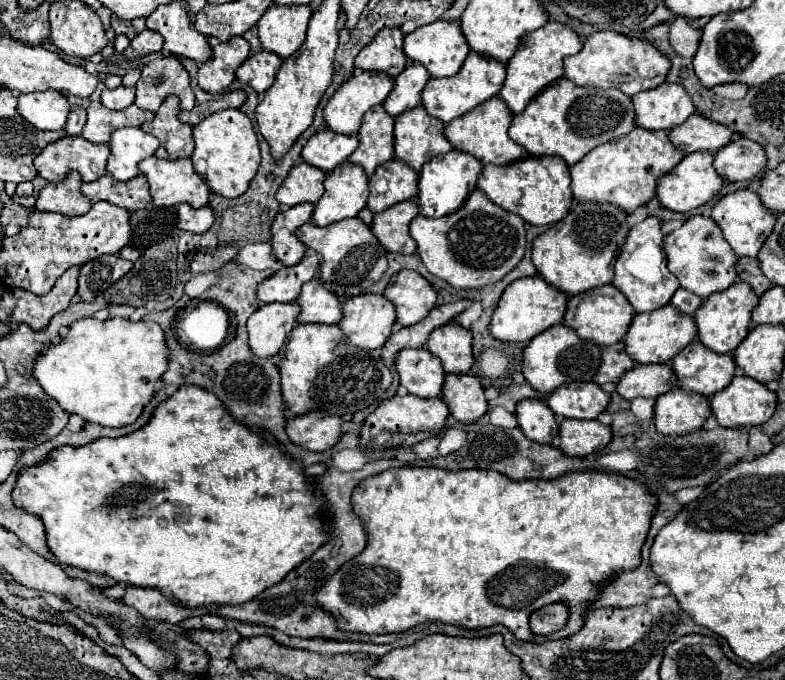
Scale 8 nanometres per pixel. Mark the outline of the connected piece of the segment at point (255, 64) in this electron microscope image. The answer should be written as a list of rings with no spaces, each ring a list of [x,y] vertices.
[[[259,51],[255,55],[251,55],[235,73],[237,79],[241,83],[251,85],[257,93],[267,91],[273,81],[275,81],[275,73],[281,67],[281,59],[271,53],[271,51]]]

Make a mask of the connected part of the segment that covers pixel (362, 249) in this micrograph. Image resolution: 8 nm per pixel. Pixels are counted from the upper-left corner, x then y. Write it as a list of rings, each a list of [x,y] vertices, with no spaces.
[[[359,217],[343,219],[343,221],[337,221],[335,225],[327,225],[327,227],[317,227],[317,225],[305,223],[295,231],[295,235],[307,249],[313,249],[321,257],[319,281],[325,285],[325,289],[329,289],[339,299],[347,299],[347,297],[365,293],[369,289],[369,285],[379,281],[379,277],[387,269],[387,259],[385,259],[387,251],[379,245],[379,241],[371,233],[371,229]]]

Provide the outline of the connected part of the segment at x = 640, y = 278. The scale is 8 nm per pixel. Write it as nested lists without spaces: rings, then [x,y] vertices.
[[[647,217],[645,221],[633,225],[629,229],[629,235],[617,255],[615,261],[615,277],[611,281],[631,303],[631,307],[637,313],[655,311],[669,303],[673,293],[679,289],[677,279],[667,269],[667,259],[663,253],[663,233],[661,233],[661,221],[657,217]]]

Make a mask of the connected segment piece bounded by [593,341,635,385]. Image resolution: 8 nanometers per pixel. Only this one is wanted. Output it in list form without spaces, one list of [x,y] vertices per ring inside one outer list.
[[[619,341],[611,347],[603,347],[601,349],[601,365],[599,365],[593,381],[597,385],[605,385],[607,381],[617,381],[633,365],[635,365],[635,361],[631,357],[627,357],[623,341]]]

